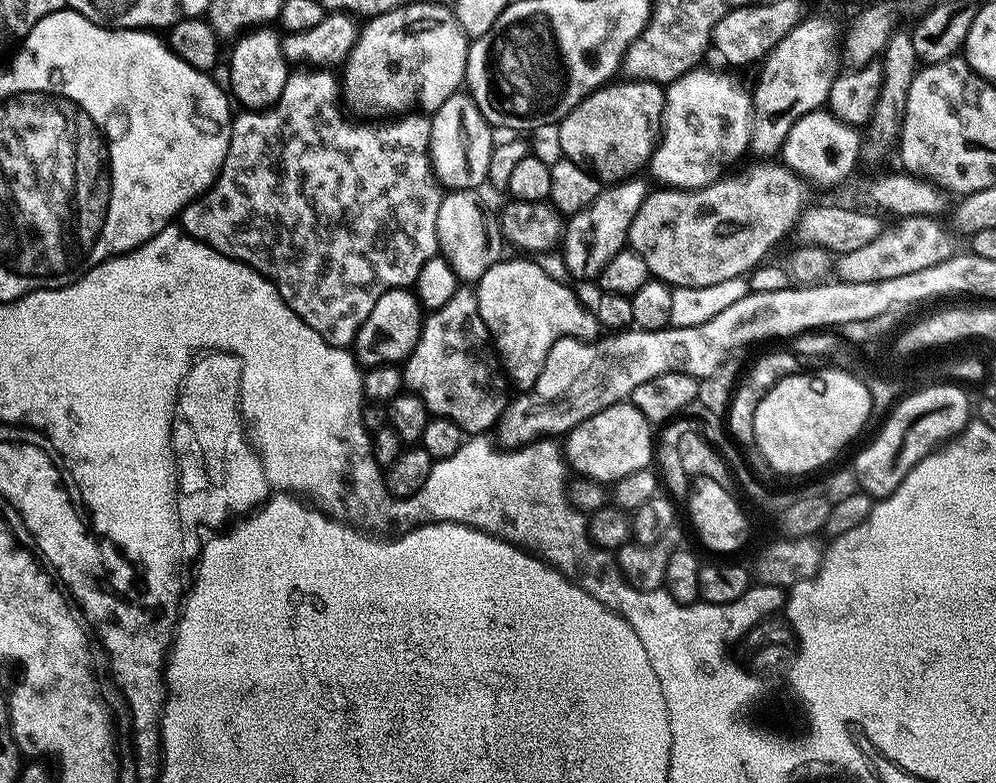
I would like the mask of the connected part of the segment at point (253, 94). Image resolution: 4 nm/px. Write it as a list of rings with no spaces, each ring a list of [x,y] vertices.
[[[256,26],[245,31],[233,44],[236,45],[228,60],[227,84],[231,99],[237,105],[240,103],[239,107],[244,110],[268,108],[282,94],[282,86],[286,86],[290,71],[288,59],[284,56],[281,33],[272,26]]]

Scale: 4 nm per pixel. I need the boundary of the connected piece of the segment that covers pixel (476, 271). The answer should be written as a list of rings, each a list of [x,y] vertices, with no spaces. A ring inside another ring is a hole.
[[[470,189],[448,190],[440,197],[438,206],[438,252],[444,260],[450,262],[450,268],[462,282],[475,282],[490,270],[502,259],[503,248],[506,248],[506,241],[500,234],[500,225],[495,219],[488,217],[488,212],[484,209],[484,204],[480,201],[481,193]]]

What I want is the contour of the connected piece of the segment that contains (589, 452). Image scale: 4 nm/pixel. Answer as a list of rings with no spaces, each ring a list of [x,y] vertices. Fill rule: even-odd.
[[[630,402],[606,406],[606,410],[600,410],[593,417],[586,418],[578,427],[566,436],[566,460],[573,473],[589,480],[598,480],[608,486],[617,480],[626,478],[626,474],[634,474],[634,470],[642,470],[649,467],[654,460],[654,425]]]

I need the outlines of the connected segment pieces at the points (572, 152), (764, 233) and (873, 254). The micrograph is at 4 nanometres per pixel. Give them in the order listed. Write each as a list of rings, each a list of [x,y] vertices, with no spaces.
[[[620,79],[594,89],[586,99],[578,102],[578,106],[574,106],[574,110],[570,110],[570,114],[566,114],[566,118],[560,120],[555,129],[556,140],[560,143],[559,155],[575,164],[583,164],[605,185],[633,177],[638,168],[651,161],[660,134],[660,120],[664,117],[665,89],[661,85],[650,80]]]
[[[782,162],[756,163],[760,164],[752,164],[749,168],[742,169],[737,176],[731,176],[732,174],[725,175],[723,178],[714,181],[713,184],[708,184],[704,188],[670,188],[660,186],[655,190],[649,191],[647,198],[642,202],[642,206],[638,206],[638,214],[634,214],[634,222],[630,222],[627,242],[627,247],[634,249],[638,254],[638,258],[642,258],[642,262],[646,262],[649,277],[661,280],[661,282],[672,288],[715,286],[717,282],[727,282],[729,278],[747,277],[753,268],[765,263],[766,257],[764,257],[764,255],[766,255],[791,228],[793,231],[793,229],[799,225],[800,216],[804,213],[806,205],[809,203],[809,201],[807,201],[809,185],[806,183],[804,177],[797,174],[797,172],[789,170]]]
[[[908,216],[899,219],[896,225],[885,227],[878,238],[874,238],[867,246],[859,250],[841,253],[836,262],[837,277],[848,282],[878,282],[889,278],[898,278],[905,274],[936,266],[946,258],[956,254],[956,238],[939,219],[931,216]]]

